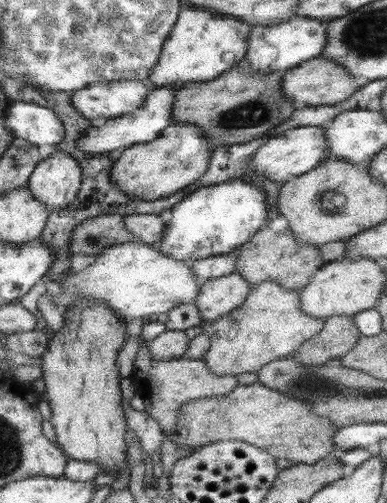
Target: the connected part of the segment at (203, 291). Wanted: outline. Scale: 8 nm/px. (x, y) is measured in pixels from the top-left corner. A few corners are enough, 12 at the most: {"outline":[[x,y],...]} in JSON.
{"outline":[[237,272],[208,279],[193,304],[200,324],[238,308],[249,282]]}

